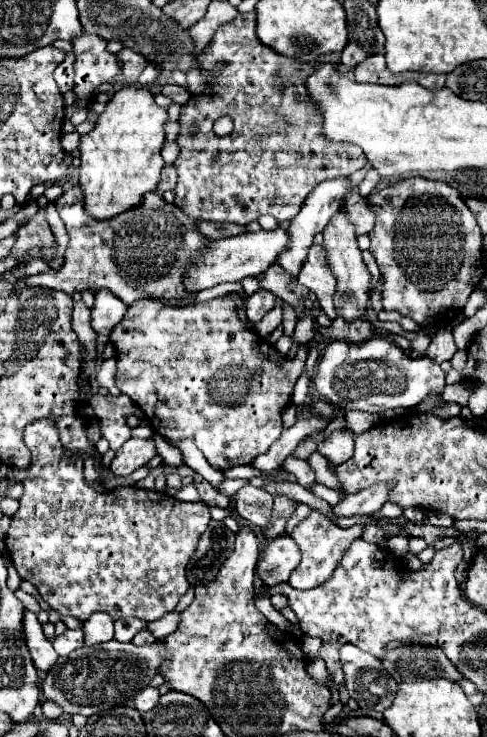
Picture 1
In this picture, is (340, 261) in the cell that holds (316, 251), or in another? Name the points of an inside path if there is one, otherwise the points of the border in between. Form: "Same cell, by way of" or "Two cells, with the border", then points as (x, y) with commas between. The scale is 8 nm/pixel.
Two cells, with the border (323, 244), (326, 249), (326, 256), (331, 271), (333, 272), (333, 275), (336, 279), (336, 289), (333, 299), (334, 308), (338, 316)

